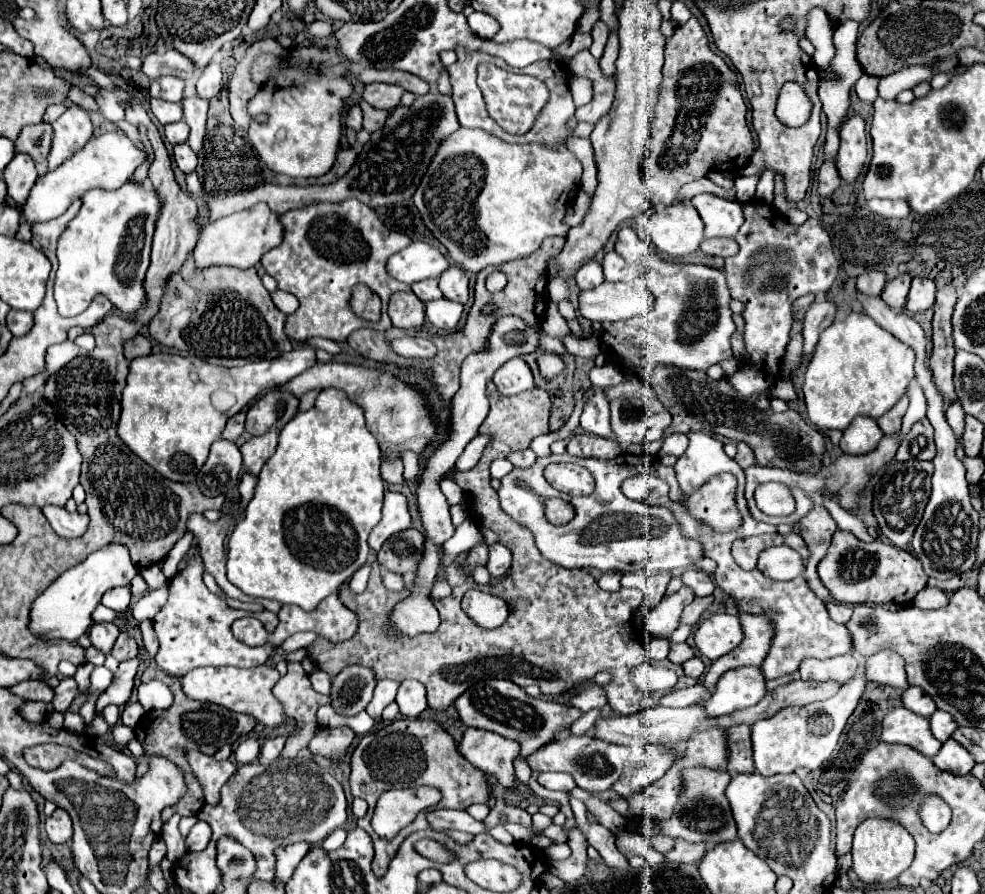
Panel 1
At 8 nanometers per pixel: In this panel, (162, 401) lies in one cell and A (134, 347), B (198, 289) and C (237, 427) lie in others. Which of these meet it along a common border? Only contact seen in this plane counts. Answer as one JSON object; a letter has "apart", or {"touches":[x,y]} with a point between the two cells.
{"A":{"touches":[141,356]},"B":{"touches":[232,366]},"C":{"touches":[229,418]}}

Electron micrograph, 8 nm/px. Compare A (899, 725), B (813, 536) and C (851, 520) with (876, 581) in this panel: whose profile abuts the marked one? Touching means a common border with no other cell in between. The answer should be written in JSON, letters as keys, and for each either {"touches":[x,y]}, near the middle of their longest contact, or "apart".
{"A":"apart","B":{"touches":[826,588]},"C":{"touches":[854,535]}}

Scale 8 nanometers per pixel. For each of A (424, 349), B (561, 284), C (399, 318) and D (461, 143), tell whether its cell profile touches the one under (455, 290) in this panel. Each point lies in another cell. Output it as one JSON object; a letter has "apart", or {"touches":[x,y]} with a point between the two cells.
{"A":"apart","B":"apart","C":"apart","D":{"touches":[460,268]}}

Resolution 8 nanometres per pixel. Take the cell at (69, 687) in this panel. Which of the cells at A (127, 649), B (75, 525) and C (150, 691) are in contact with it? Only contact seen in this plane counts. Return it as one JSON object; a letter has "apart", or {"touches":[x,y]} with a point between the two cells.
{"A":"apart","B":"apart","C":"apart"}

